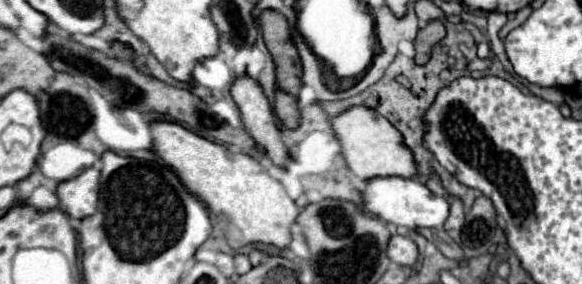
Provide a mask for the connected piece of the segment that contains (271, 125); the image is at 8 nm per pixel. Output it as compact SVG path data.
M240 76L232 84L230 94L238 104L244 128L254 138L256 146L264 150L264 154L272 160L274 166L286 168L290 152L280 136L280 128L264 92L256 86L256 82L250 76Z

